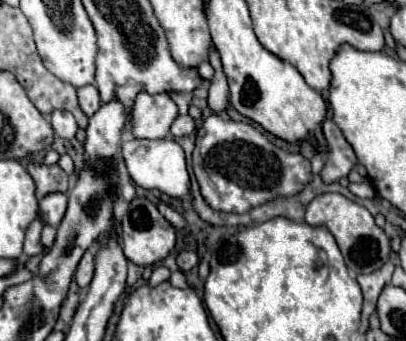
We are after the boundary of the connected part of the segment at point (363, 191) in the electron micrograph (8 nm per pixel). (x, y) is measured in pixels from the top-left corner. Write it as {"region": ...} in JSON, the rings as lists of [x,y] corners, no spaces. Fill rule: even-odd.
{"region":[[[365,179],[365,181],[361,181],[361,183],[351,183],[349,185],[349,191],[353,193],[353,195],[357,195],[357,197],[361,197],[361,199],[373,199],[377,193],[375,193],[375,187],[373,187],[373,183],[369,181],[369,179]]]}

